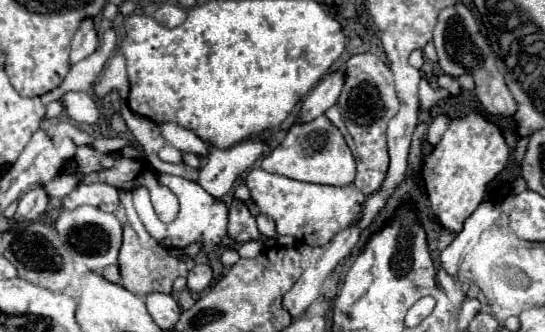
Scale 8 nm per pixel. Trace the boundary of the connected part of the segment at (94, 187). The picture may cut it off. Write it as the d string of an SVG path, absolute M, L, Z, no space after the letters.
M94 182L94 184L80 184L74 192L70 192L64 200L62 206L68 210L74 210L76 206L96 206L104 212L116 212L120 198L118 198L118 190L110 184L104 182Z

